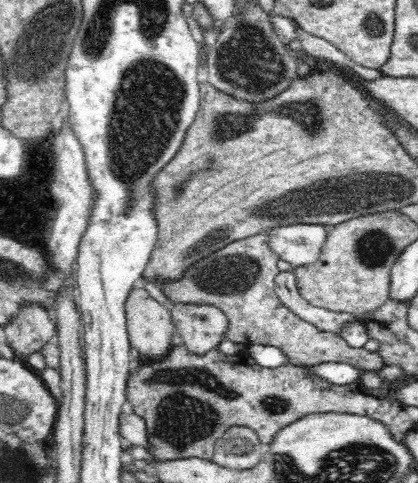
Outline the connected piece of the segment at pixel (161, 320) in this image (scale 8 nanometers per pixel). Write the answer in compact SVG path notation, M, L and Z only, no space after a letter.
M138 284L132 286L127 295L125 310L129 343L136 347L143 358L149 359L149 361L163 358L173 346L170 343L170 338L175 332L170 308L152 298L148 291Z

